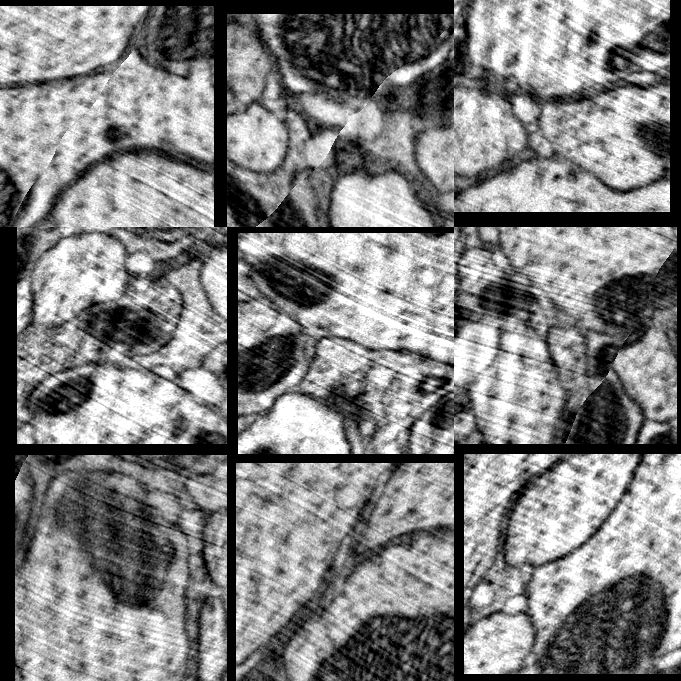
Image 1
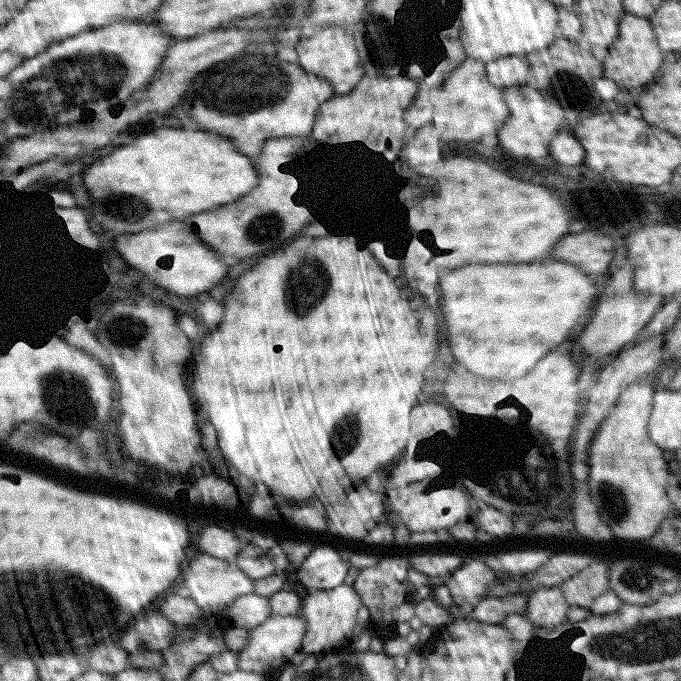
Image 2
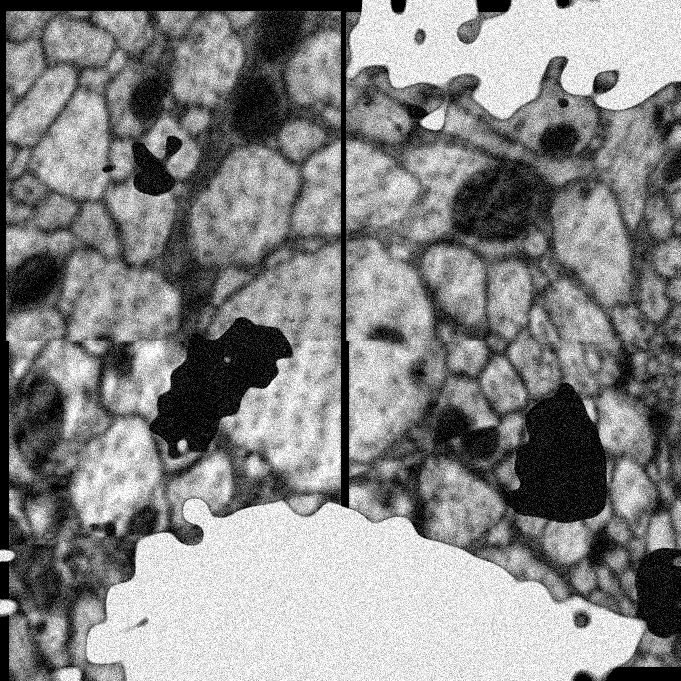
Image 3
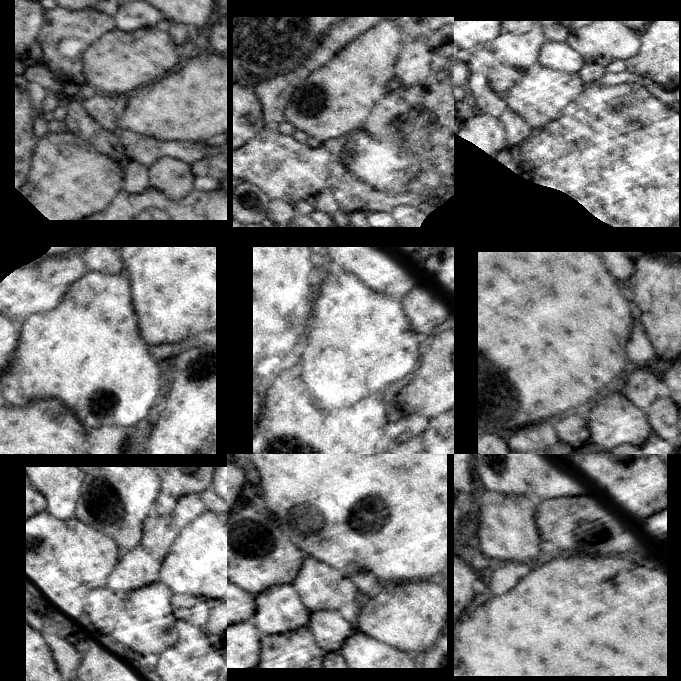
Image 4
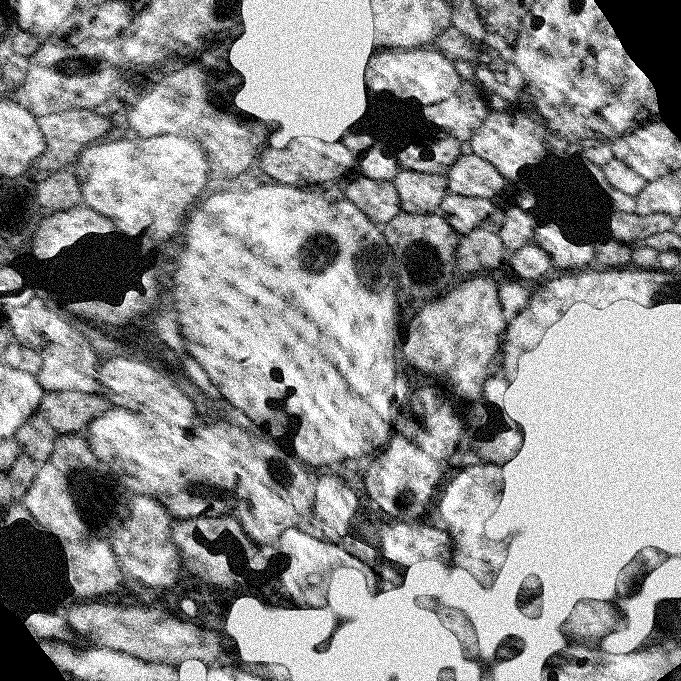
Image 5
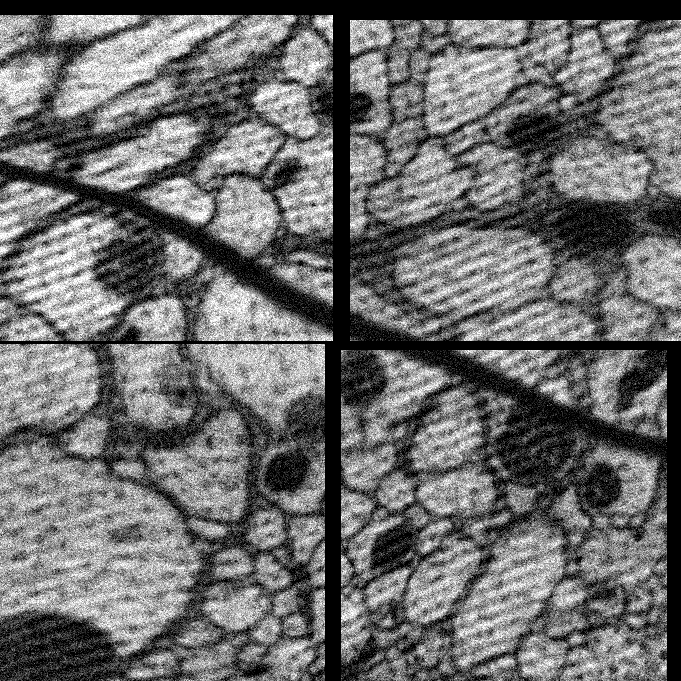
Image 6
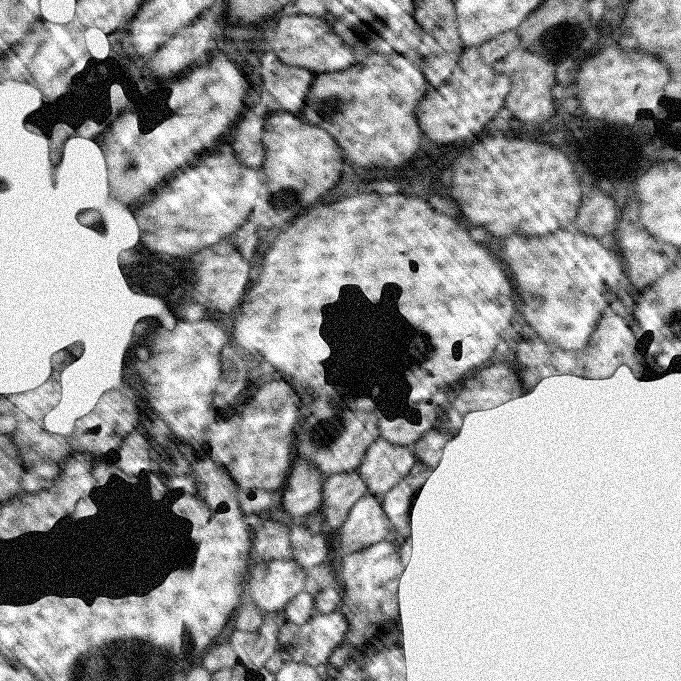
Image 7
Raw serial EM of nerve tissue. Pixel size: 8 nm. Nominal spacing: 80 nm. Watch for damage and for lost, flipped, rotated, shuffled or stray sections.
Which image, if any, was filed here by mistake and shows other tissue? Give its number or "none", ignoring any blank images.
1

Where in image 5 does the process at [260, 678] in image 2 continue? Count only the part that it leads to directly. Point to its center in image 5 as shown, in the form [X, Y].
[619, 175]

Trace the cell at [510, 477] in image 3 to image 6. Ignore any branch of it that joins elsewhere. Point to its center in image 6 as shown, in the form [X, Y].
[268, 528]

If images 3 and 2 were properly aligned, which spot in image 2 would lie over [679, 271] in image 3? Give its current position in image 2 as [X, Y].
[545, 631]

